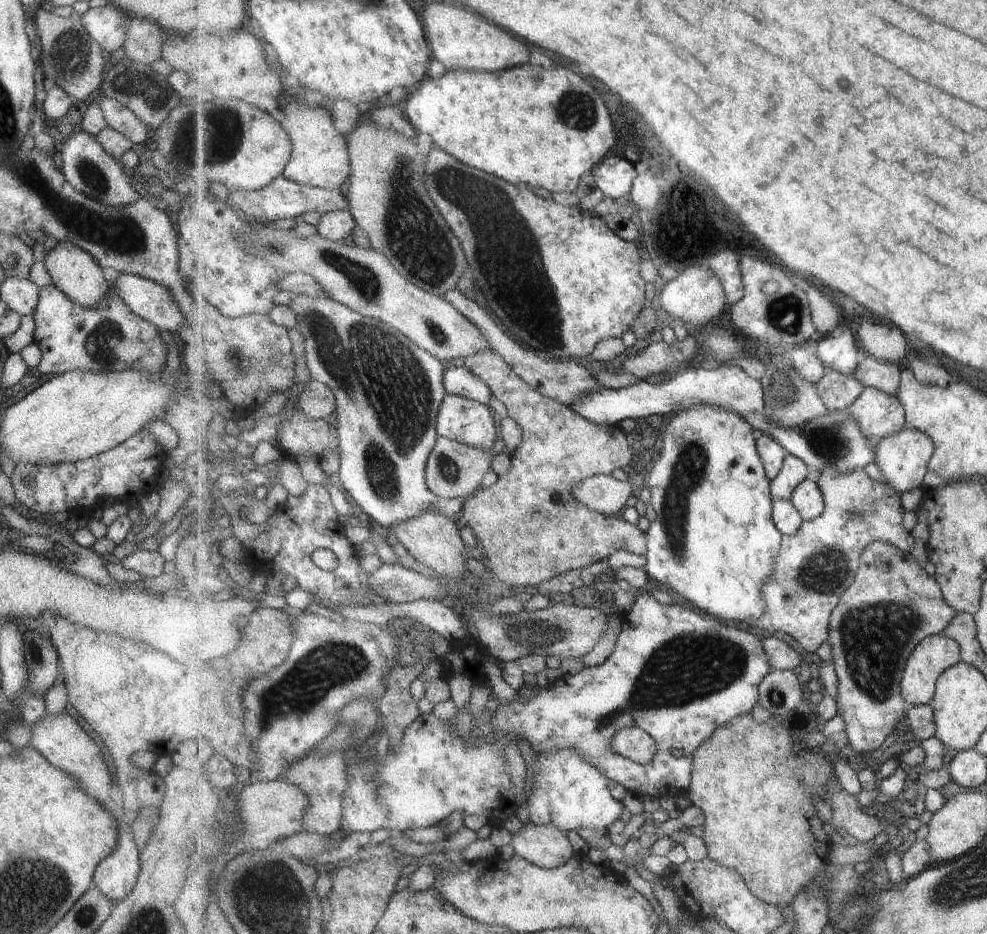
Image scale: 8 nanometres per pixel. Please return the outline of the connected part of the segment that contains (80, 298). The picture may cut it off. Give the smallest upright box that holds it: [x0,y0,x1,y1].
[42,241,109,307]

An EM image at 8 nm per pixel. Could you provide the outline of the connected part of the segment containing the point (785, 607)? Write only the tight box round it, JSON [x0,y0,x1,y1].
[747,466,913,652]

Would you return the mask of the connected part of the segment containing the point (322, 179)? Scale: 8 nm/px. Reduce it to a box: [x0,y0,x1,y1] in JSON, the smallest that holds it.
[280,100,352,189]

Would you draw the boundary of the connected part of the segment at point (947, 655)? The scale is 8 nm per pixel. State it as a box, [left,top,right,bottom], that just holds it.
[902,634,963,707]

